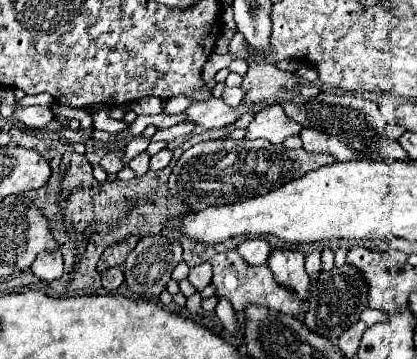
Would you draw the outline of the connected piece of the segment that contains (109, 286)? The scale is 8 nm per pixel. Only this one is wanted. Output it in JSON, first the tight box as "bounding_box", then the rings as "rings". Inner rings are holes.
{"bounding_box":[103,266,123,292],"rings":[[[113,266],[109,268],[105,274],[103,274],[103,288],[109,290],[109,292],[115,292],[121,284],[123,284],[123,272],[119,266]]]}

